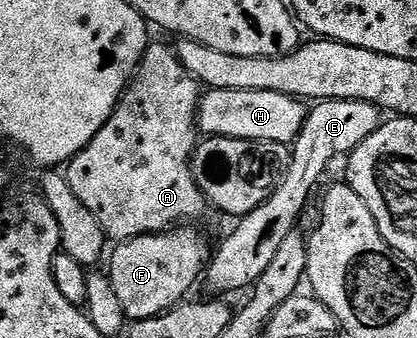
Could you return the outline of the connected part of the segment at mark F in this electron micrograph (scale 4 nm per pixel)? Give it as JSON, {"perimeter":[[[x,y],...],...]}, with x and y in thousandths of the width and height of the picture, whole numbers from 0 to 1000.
{"perimeter":[[[434,663],[412,680],[396,683],[393,692],[345,692],[331,704],[307,704],[300,716],[278,731],[281,743],[259,766],[261,790],[257,808],[266,840],[276,852],[276,876],[285,876],[285,899],[295,899],[295,923],[302,944],[331,953],[369,941],[393,929],[398,917],[412,917],[417,905],[434,902],[446,891],[453,855],[472,834],[472,820],[484,820],[496,778],[506,763],[506,728],[501,716],[451,666]]]}

